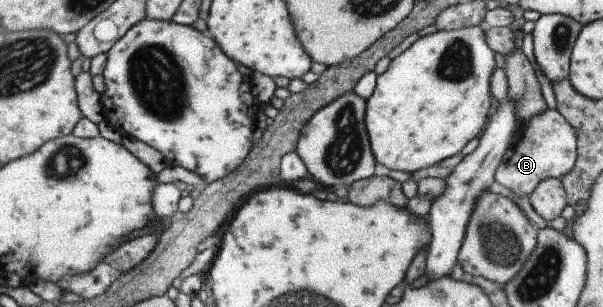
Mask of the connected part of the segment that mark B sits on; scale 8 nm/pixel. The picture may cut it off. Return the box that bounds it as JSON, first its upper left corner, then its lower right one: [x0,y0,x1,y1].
[493,107,577,196]

